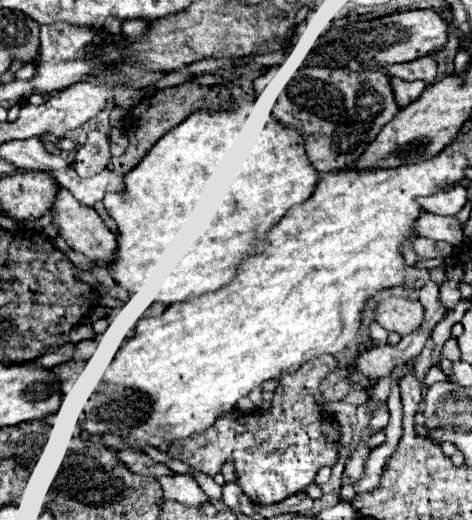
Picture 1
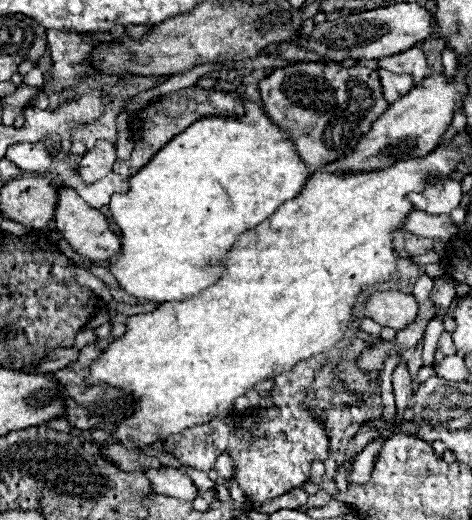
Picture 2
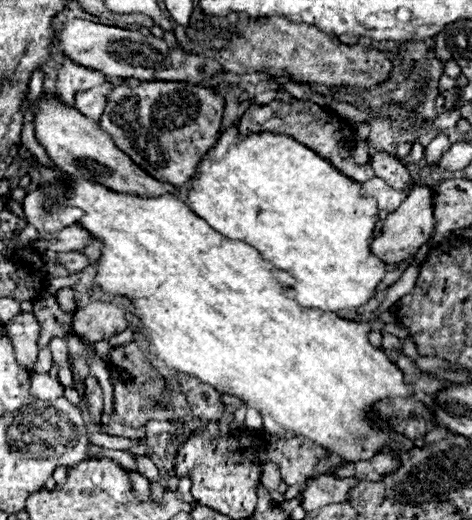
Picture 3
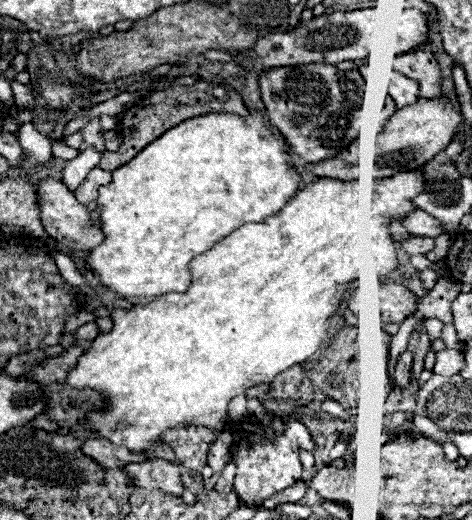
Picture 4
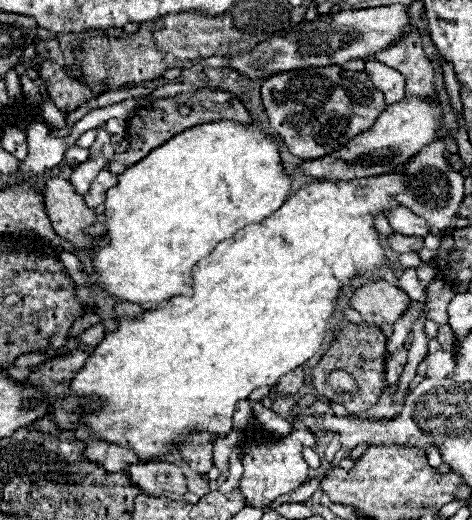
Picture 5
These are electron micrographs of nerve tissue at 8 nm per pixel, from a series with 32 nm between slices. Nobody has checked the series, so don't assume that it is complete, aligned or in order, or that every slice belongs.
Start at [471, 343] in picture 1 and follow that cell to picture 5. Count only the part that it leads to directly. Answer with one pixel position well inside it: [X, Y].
[465, 309]

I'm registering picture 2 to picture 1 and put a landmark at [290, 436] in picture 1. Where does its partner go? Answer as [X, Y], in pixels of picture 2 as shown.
[285, 433]

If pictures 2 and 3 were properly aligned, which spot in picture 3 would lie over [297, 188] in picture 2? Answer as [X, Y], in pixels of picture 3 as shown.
[193, 208]

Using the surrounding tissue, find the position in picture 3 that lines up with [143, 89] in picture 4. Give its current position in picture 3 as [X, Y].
[331, 104]

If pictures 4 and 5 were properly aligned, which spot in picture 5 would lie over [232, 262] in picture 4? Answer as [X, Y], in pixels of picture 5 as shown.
[234, 264]

